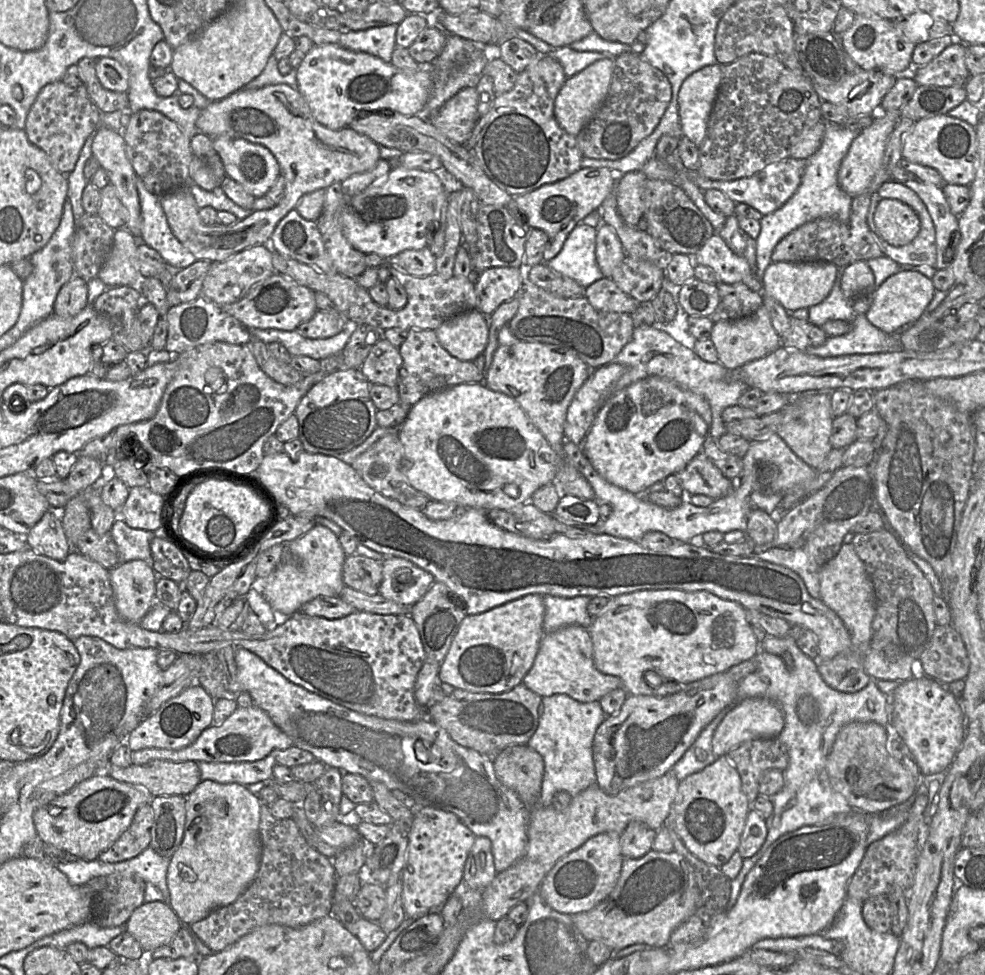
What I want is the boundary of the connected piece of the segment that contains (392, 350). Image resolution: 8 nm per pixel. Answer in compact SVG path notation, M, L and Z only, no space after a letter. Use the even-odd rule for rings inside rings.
M383 338L373 346L360 371L370 385L394 387L397 386L401 367L402 358L399 348Z

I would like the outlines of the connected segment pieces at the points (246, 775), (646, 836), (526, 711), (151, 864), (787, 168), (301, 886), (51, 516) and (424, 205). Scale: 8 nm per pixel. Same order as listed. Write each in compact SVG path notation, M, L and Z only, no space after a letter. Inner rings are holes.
M272 755L252 762L198 764L201 780L212 780L221 784L238 783L245 787L273 779L273 767L277 764Z
M632 821L621 834L621 852L624 858L638 859L652 850L657 831L640 821Z
M520 683L512 690L499 694L456 688L441 702L431 702L425 708L427 718L444 728L456 743L479 752L493 762L505 748L527 745L538 727L541 700L541 696Z
M150 846L136 857L117 863L103 863L112 874L122 872L134 873L141 877L146 883L156 886L169 905L170 895L167 886L167 870L170 859L160 856Z
M786 158L767 165L752 176L730 181L711 180L697 172L687 172L688 178L702 191L717 189L723 192L735 203L745 203L763 216L770 214L785 204L799 187L806 167L807 159Z
M261 803L260 807L259 835L262 855L254 881L235 902L213 910L206 918L189 926L189 930L214 953L225 950L258 927L277 924L299 928L331 914L338 878L333 867L333 860L307 843L292 818L275 818L270 812L270 805L264 803Z
M49 509L24 538L36 553L57 561L63 561L71 551L60 512L54 509Z
M399 164L381 181L352 196L343 193L341 182L333 183L326 189L323 211L334 214L340 208L341 227L348 242L365 254L376 253L389 259L405 250L430 248L447 199L449 203L449 194L436 173L407 169Z

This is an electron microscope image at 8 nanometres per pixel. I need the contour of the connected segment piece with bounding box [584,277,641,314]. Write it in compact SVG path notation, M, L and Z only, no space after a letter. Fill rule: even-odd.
M601 278L585 288L584 297L596 309L631 314L641 304L618 288L612 278Z

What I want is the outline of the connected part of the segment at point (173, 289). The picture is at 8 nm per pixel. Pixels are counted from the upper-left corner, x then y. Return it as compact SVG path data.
M196 260L187 268L174 271L167 294L167 302L170 307L192 302L202 296L203 282L212 262L215 261Z

